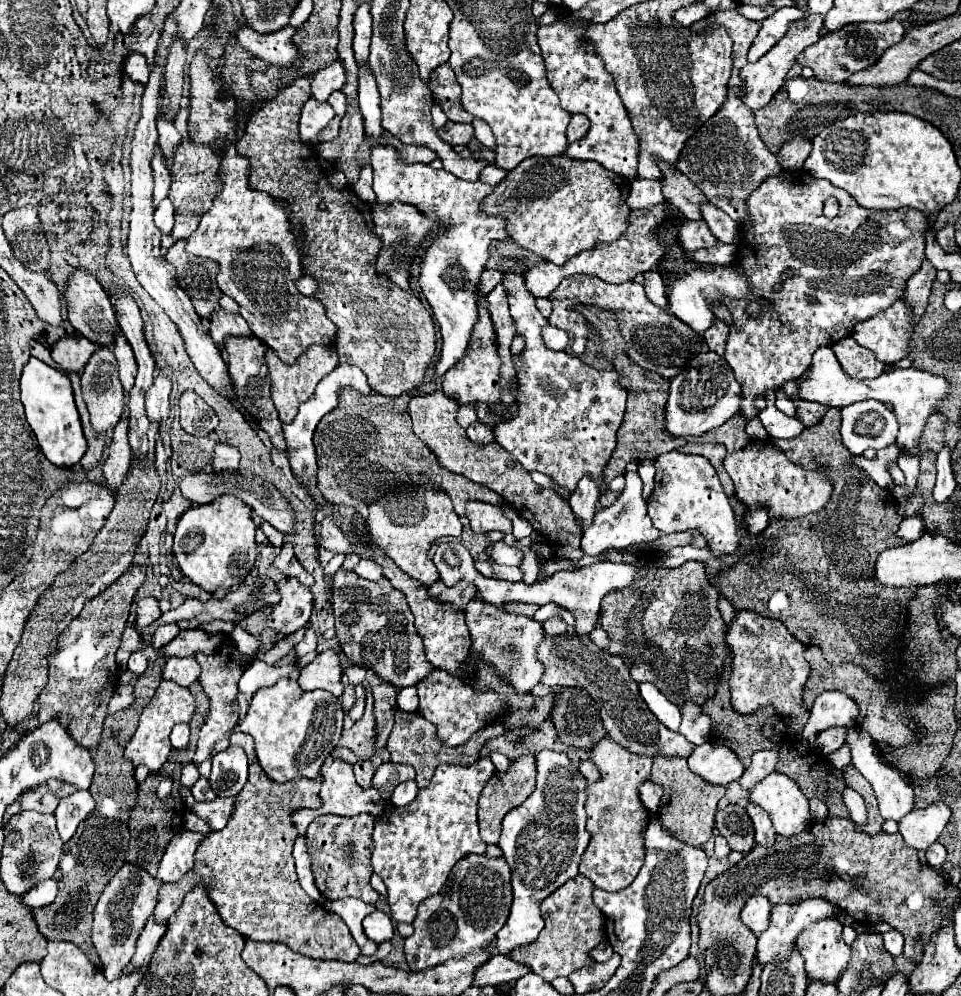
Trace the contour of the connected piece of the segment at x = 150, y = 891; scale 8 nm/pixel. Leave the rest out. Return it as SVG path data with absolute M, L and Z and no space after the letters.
M123 864L123 866L119 868L119 872L117 872L117 874L109 880L109 884L105 886L105 890L103 890L103 894L101 894L101 898L99 898L97 906L95 906L95 910L93 910L91 942L93 942L93 946L95 946L95 950L97 950L99 958L101 958L101 972L107 974L107 980L115 980L115 978L121 974L121 970L131 962L131 958L133 958L133 954L135 954L135 942L137 942L137 938L139 938L139 934L141 934L141 930L143 930L143 926L145 926L145 920L147 920L147 918L153 914L153 910L155 910L155 904L157 904L157 890L159 890L161 884L163 884L161 880L149 876L149 874L147 874L145 870L141 870L139 866L135 866L135 864Z

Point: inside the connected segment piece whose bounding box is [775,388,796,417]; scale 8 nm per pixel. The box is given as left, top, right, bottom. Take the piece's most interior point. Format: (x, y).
(784, 404)

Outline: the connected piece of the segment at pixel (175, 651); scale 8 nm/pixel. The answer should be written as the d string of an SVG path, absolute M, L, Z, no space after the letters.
M185 630L179 632L177 638L173 638L173 642L169 642L163 648L163 652L165 656L195 656L197 652L213 654L213 650L217 650L221 640L223 638L211 636L203 630Z

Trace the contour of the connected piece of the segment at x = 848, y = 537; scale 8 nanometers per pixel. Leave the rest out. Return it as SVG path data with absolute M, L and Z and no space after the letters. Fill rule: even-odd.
M829 408L817 426L805 428L797 438L791 440L769 438L773 446L785 450L785 454L789 454L789 460L801 462L805 470L809 470L813 462L829 470L829 478L833 478L831 502L825 506L825 510L819 510L817 514L807 514L805 518L771 520L771 524L757 538L757 544L751 548L751 550L765 550L767 554L765 562L753 568L747 566L747 562L741 558L741 562L737 562L737 566L733 566L731 570L719 572L717 576L719 590L727 596L727 600L733 604L735 610L755 610L761 616L781 620L801 644L819 646L827 662L831 664L857 662L873 680L893 682L899 676L899 668L903 668L903 660L899 658L899 654L903 654L905 650L903 628L907 626L907 604L917 590L877 586L873 582L873 574L875 574L877 554L881 554L881 550L889 550L905 542L897 536L903 516L897 514L897 500L891 490L879 488L867 472L849 466L851 454L841 444L839 426L841 426L839 408ZM777 590L783 590L787 594L789 608L779 614L773 614L767 602L771 594Z

